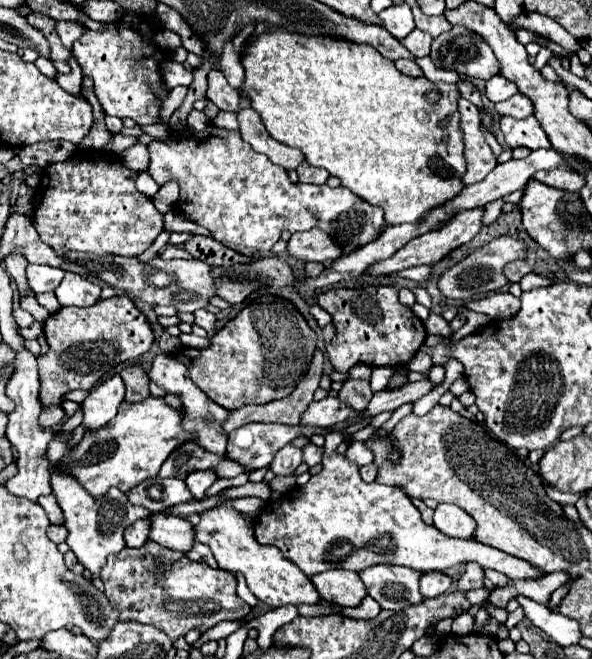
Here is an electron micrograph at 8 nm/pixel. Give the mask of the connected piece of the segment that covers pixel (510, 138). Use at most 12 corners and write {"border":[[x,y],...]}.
{"border":[[534,115],[502,117],[510,147],[548,149],[550,141]]}

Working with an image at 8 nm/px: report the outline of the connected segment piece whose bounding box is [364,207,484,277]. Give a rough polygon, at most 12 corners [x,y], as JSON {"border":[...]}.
{"border":[[484,207],[408,241],[364,275],[432,265],[478,235]]}

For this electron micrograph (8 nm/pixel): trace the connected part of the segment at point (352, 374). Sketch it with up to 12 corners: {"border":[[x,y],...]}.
{"border":[[354,365],[348,379],[370,379],[372,369],[368,365]]}

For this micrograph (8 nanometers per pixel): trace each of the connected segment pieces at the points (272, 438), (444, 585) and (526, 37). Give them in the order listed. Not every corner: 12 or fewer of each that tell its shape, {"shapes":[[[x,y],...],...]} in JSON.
{"shapes":[[[248,423],[230,433],[228,459],[268,467],[300,435],[320,427]],[[432,571],[420,577],[420,593],[438,597],[452,589],[452,577]],[[516,29],[516,39],[522,45],[530,41],[548,43],[548,39],[538,37],[526,29]]]}

